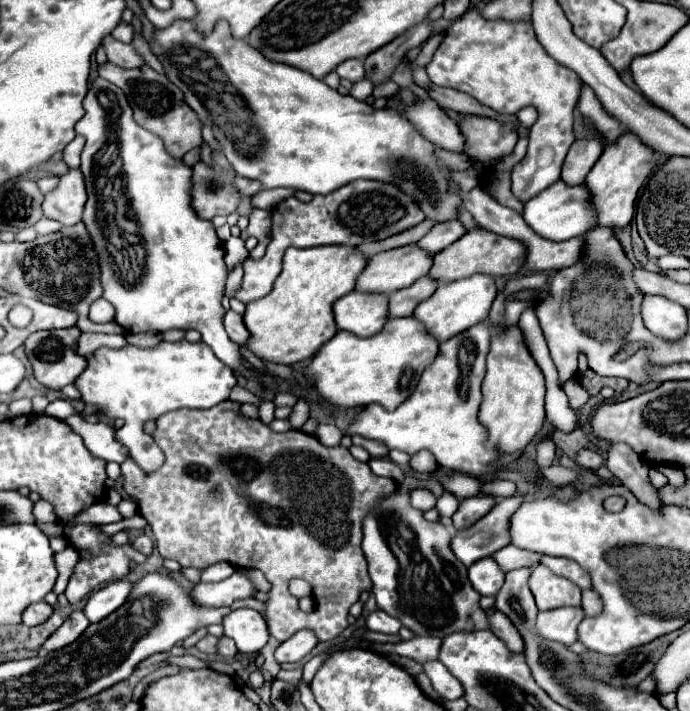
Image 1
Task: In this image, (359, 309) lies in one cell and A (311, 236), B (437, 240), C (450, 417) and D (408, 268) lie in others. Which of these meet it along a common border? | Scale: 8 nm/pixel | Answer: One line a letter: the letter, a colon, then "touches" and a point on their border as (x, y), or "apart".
A: apart
B: apart
C: apart
D: touches (370, 293)

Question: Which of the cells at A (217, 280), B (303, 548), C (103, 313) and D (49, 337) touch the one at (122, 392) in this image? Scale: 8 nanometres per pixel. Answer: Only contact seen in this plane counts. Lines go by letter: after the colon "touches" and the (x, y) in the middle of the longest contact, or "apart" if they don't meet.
A: touches (218, 357)
B: touches (155, 469)
C: apart
D: touches (82, 370)

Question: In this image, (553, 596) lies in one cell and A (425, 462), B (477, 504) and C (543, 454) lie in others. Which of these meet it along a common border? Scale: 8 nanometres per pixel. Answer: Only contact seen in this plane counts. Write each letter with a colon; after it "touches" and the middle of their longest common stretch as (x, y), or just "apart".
A: apart
B: apart
C: apart

